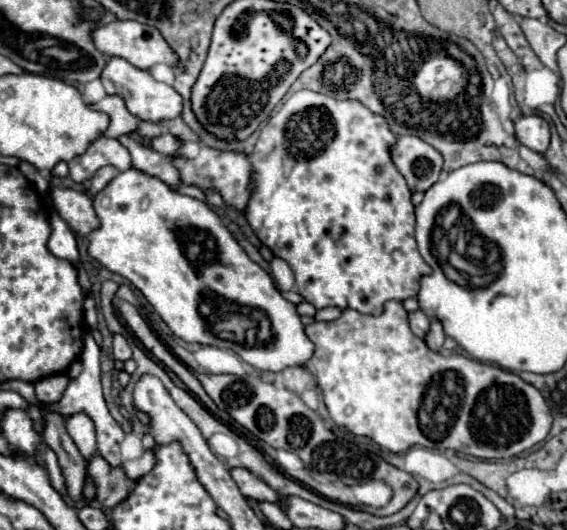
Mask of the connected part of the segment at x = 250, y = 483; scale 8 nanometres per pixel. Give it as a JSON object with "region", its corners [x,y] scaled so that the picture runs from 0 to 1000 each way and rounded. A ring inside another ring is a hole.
{"region":[[[430,881],[406,885],[406,896],[430,938],[441,938],[448,945],[480,945],[480,949],[487,949],[487,938],[494,938],[490,930],[483,934],[480,919],[473,919],[466,908],[459,908],[451,896],[444,896]]]}

